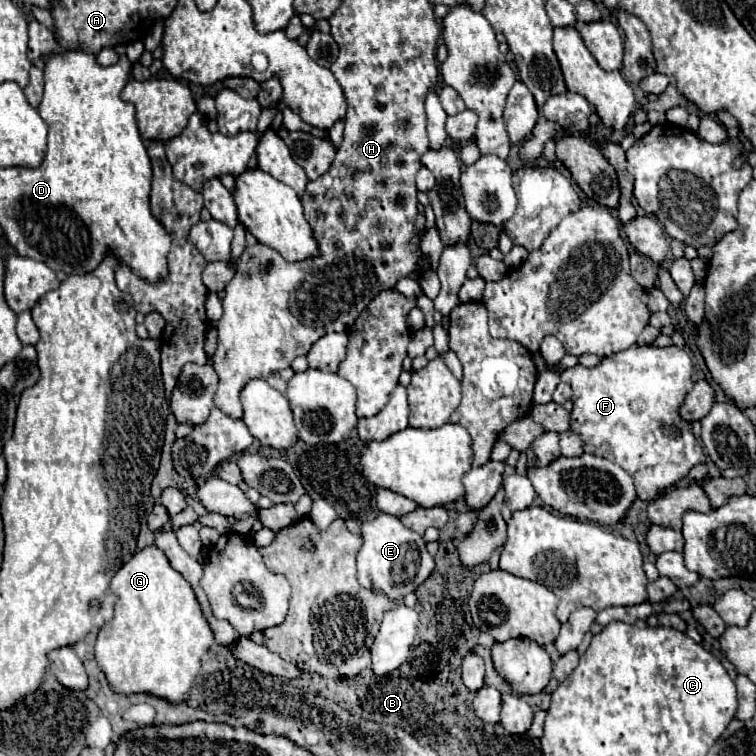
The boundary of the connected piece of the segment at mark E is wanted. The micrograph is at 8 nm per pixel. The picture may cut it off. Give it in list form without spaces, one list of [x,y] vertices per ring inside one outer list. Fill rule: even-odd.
[[[379,514],[375,520],[365,522],[361,526],[363,546],[357,554],[357,578],[365,588],[385,594],[389,600],[405,598],[413,594],[423,580],[427,580],[435,568],[433,556],[427,552],[423,538],[405,528],[399,518],[389,514]]]

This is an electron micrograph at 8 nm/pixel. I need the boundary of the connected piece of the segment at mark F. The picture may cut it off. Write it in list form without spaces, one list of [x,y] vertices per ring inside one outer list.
[[[631,346],[603,358],[595,368],[583,368],[581,364],[567,368],[561,374],[561,380],[573,388],[571,430],[581,434],[585,452],[607,458],[631,474],[639,500],[657,498],[665,488],[679,484],[689,474],[691,466],[705,464],[703,448],[691,434],[691,424],[679,416],[679,406],[683,404],[685,394],[693,388],[693,364],[685,350],[677,346]]]

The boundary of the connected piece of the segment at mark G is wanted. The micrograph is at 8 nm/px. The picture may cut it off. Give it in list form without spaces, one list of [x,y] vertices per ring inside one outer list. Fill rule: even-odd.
[[[145,546],[115,572],[111,590],[119,596],[115,616],[101,626],[95,642],[97,664],[111,688],[119,694],[149,692],[169,702],[185,700],[199,674],[201,656],[215,644],[191,584],[171,568],[161,548]]]

